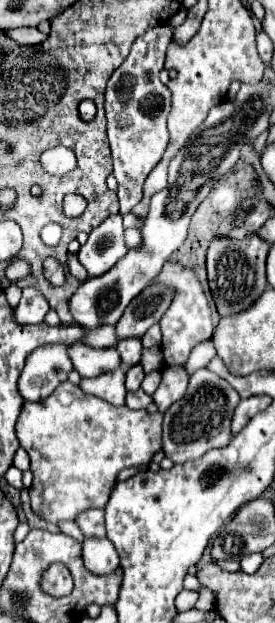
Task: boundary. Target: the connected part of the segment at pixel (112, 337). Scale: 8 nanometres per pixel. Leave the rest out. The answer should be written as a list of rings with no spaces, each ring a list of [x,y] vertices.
[[[99,326],[93,330],[85,330],[81,344],[93,346],[93,348],[115,348],[117,346],[117,334],[115,326]]]

